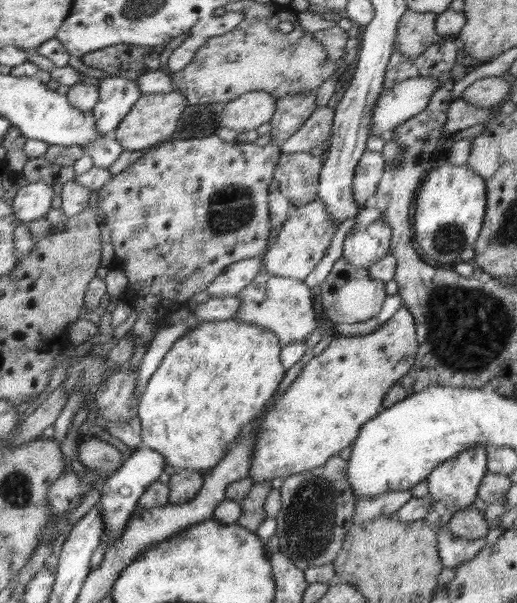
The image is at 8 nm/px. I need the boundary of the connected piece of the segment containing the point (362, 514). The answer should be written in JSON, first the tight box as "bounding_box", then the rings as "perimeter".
{"bounding_box":[353,489,412,525],"perimeter":[[[412,489],[385,492],[375,497],[356,499],[353,513],[353,525],[390,516],[397,512],[412,497]]]}

